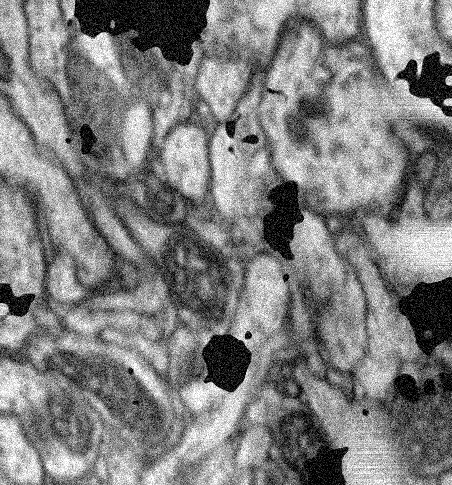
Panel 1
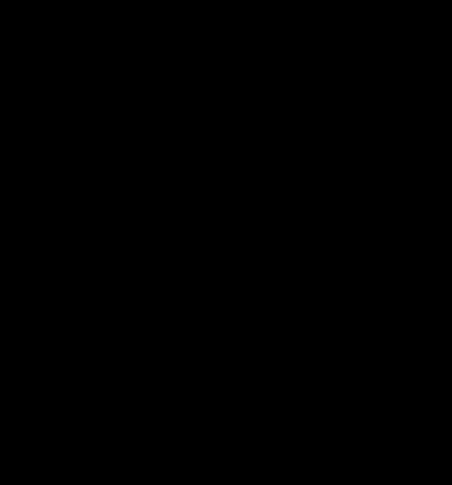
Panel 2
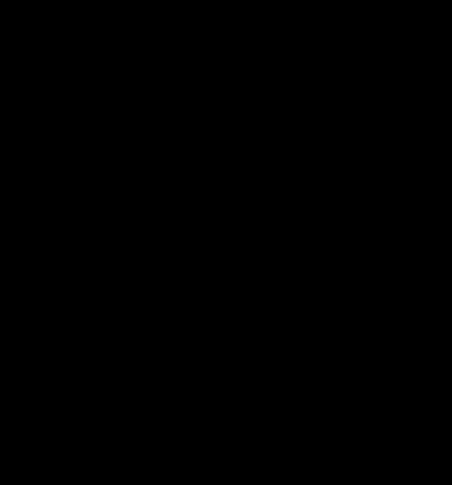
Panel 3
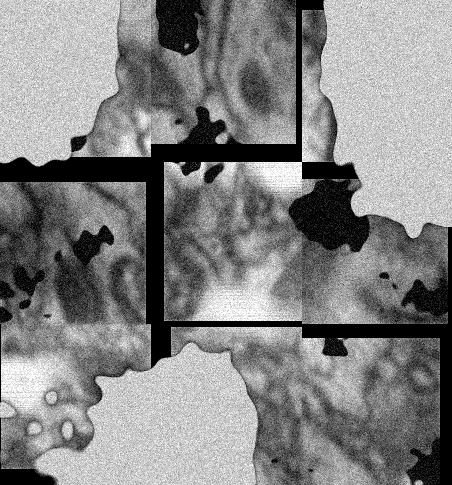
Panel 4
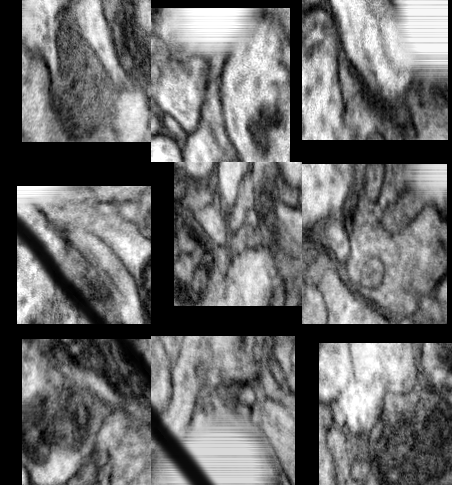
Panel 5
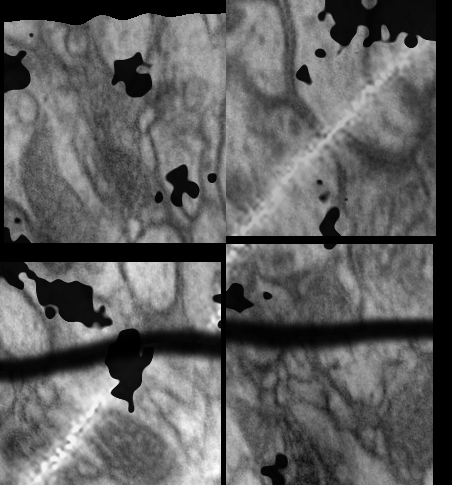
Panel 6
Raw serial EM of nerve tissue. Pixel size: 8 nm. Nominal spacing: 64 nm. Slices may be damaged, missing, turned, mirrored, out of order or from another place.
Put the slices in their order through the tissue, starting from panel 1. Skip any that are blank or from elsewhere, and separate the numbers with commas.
1, 5, 6, 4

